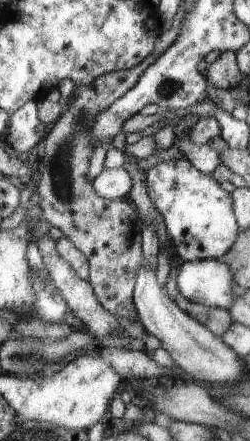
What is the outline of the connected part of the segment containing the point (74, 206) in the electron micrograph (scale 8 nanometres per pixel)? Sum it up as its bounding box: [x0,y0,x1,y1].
[36,51,163,321]

